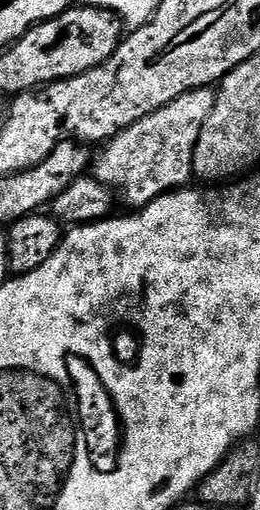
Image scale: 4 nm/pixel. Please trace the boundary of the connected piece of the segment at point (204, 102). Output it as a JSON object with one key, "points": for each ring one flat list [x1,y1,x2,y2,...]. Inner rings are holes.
{"points":[[213,87,180,94,180,98,168,102,156,114,148,114,148,118,125,128,103,147,106,149,99,156,97,153,92,175,114,189,130,210,143,208,164,194,187,187,194,176,196,142,204,122,208,122,208,114,212,114,215,95]]}

